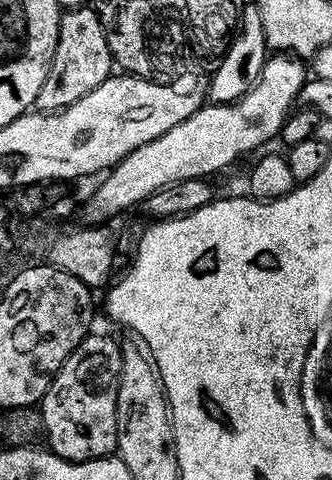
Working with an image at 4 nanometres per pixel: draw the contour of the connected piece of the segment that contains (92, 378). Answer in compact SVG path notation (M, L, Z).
M87 334L72 350L40 401L45 443L65 460L98 460L118 446L116 398L122 349L112 337L94 335Z

